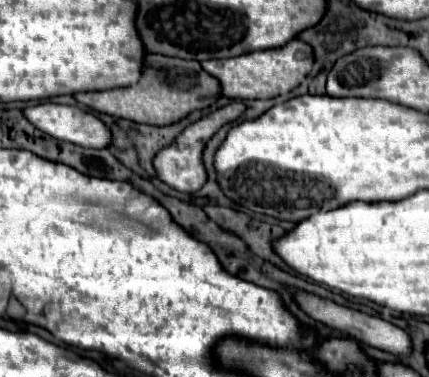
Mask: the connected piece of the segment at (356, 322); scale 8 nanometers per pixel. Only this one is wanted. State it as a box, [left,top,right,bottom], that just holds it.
[288,287,412,355]

